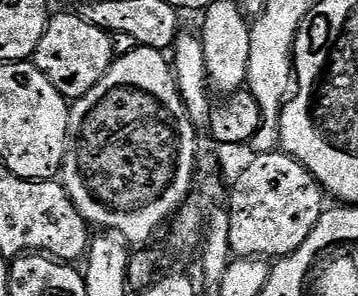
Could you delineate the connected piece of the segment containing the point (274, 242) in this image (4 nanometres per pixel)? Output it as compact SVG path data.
M283 150L264 152L256 156L244 168L244 173L236 180L236 185L230 188L226 207L230 214L230 246L233 257L259 256L261 258L283 258L289 256L318 226L320 216L326 210L326 193L319 182L298 162Z

